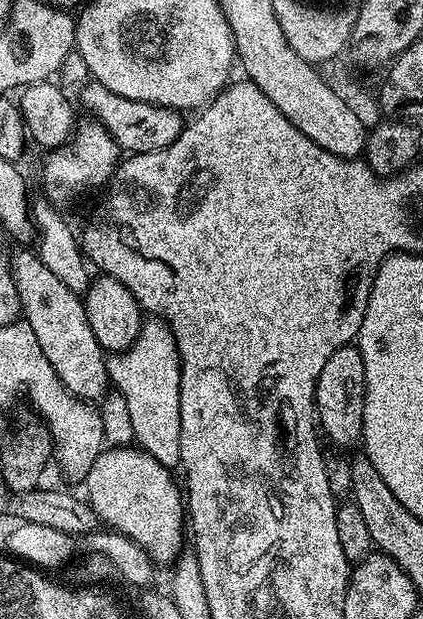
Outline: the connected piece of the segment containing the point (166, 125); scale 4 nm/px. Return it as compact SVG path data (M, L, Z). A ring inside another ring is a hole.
M90 80L88 84L81 93L81 101L89 112L86 114L100 121L101 126L115 139L118 150L129 155L163 151L163 147L171 147L171 143L175 143L175 139L181 134L183 120L181 121L182 114L178 110L120 97L95 80Z

